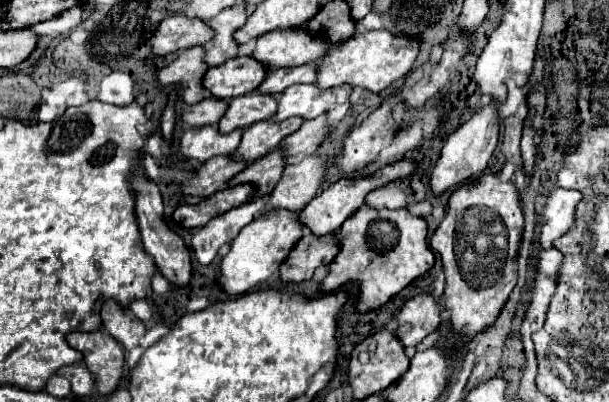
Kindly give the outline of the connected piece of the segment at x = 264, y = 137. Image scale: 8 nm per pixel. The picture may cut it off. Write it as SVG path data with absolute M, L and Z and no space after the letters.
M297 116L287 118L283 122L273 122L273 120L255 122L253 126L243 130L243 140L241 140L237 152L233 154L233 158L253 162L253 160L269 154L271 150L275 150L279 146L279 142L283 138L287 138L289 134L293 134L301 124L303 124L303 118L297 118Z

